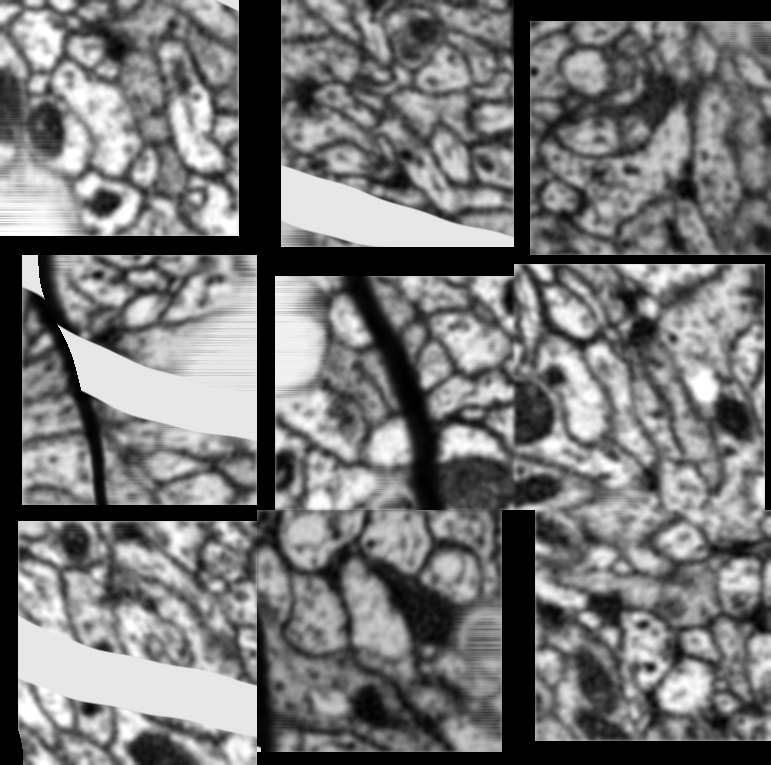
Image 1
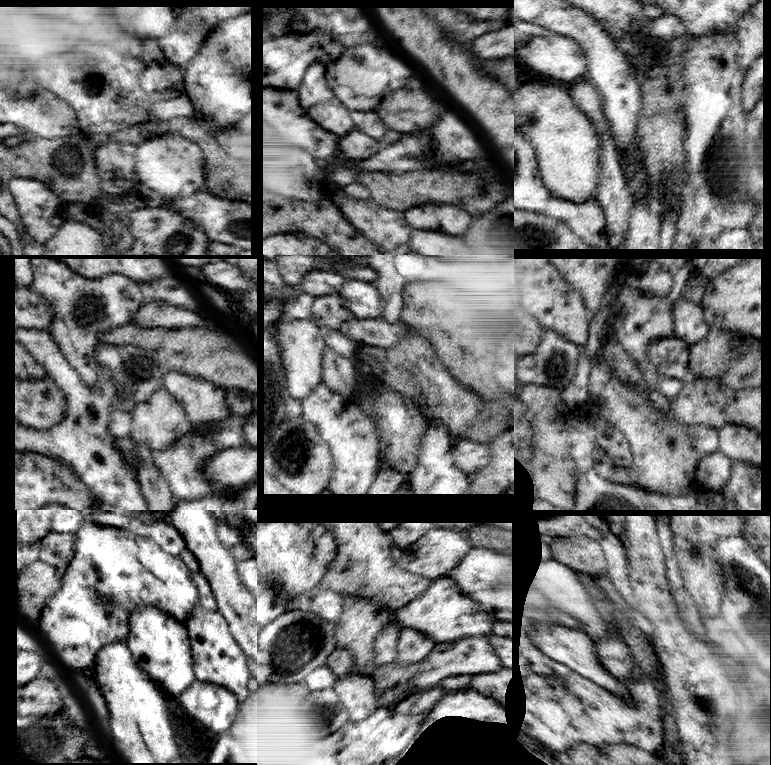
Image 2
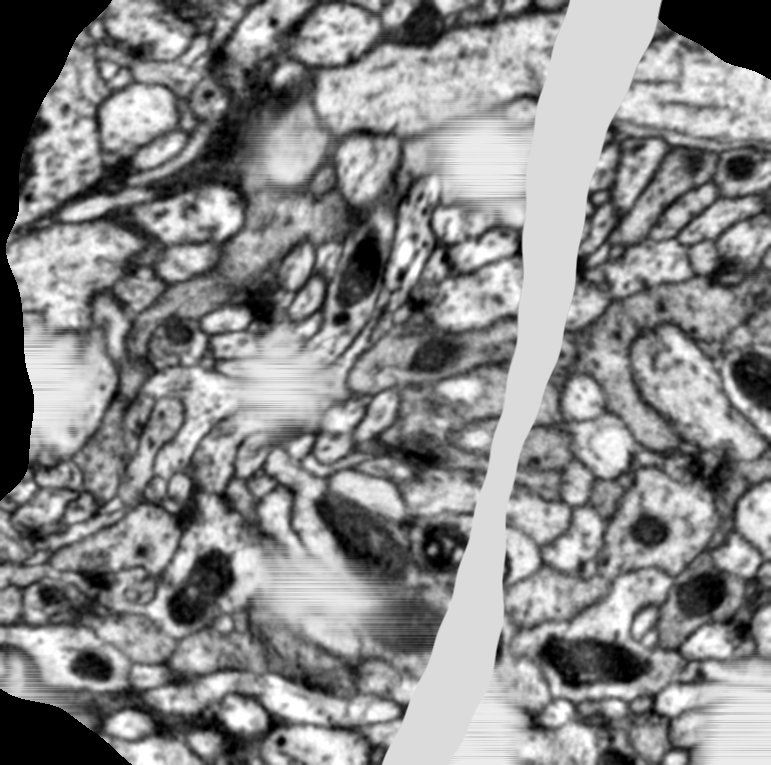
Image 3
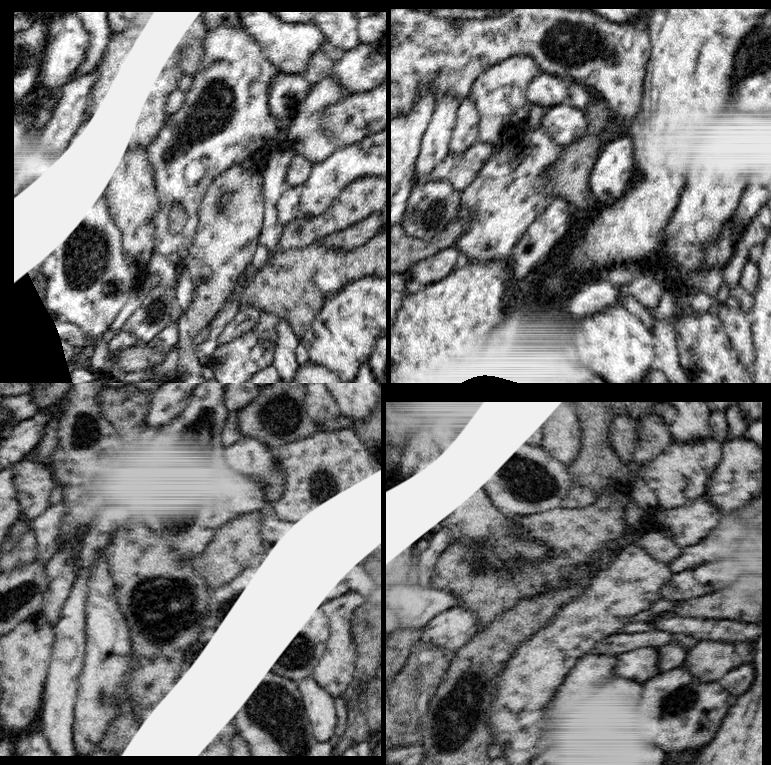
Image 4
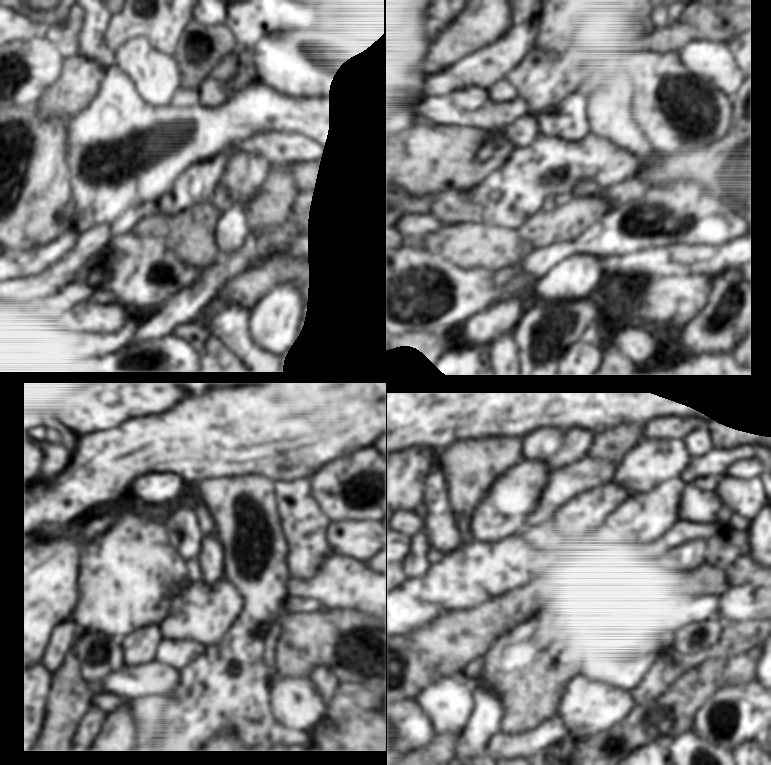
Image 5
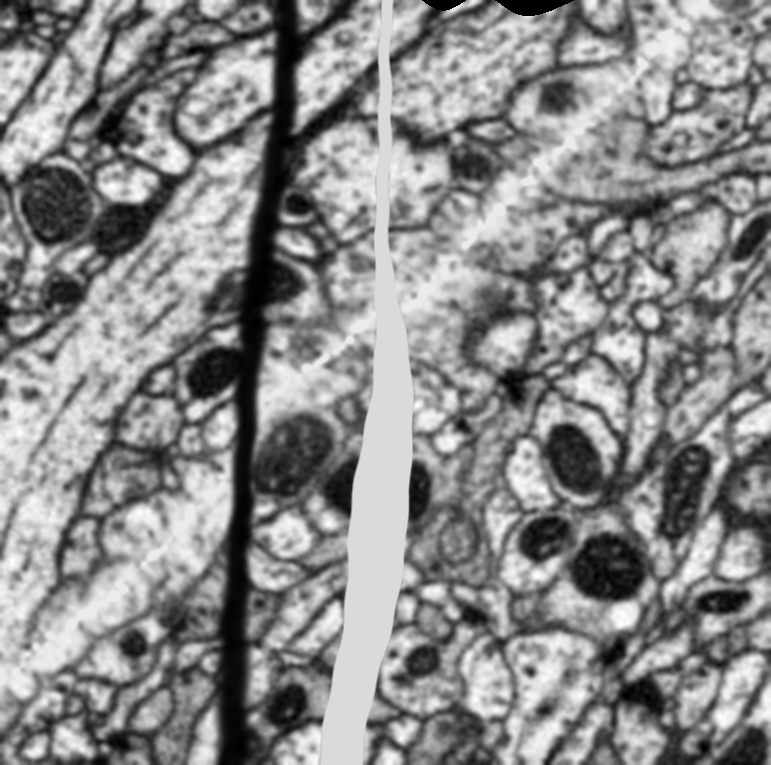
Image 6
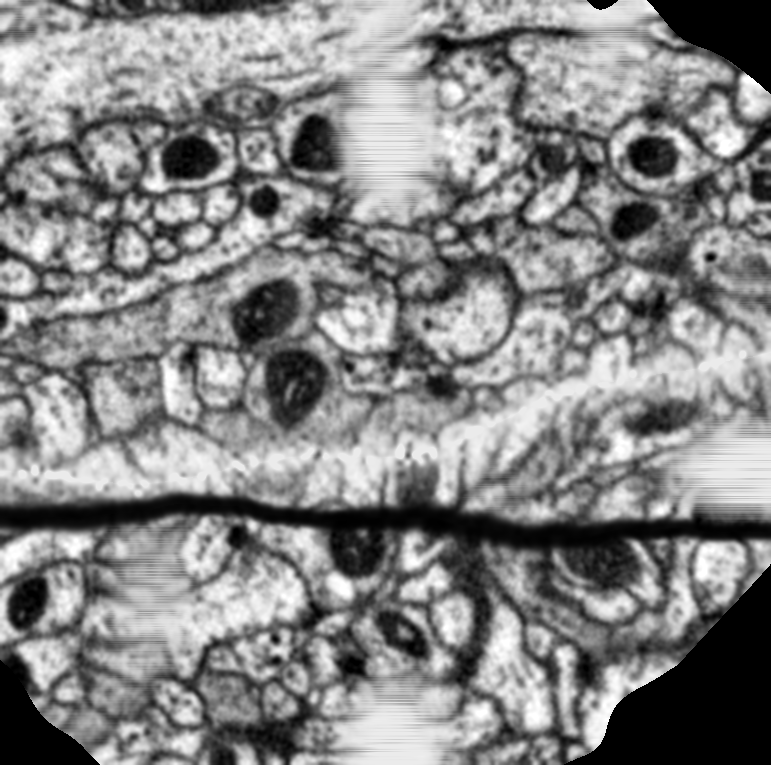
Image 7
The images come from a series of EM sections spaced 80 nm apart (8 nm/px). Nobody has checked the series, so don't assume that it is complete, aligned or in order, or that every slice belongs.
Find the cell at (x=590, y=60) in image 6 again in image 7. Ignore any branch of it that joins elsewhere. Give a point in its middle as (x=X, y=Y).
(x=711, y=123)

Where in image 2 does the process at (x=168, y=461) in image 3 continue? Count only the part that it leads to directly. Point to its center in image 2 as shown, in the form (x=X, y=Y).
(x=85, y=442)

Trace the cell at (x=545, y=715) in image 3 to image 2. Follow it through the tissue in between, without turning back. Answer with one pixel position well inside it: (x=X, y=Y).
(x=718, y=631)

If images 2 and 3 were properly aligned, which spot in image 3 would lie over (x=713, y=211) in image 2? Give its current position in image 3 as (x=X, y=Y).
(x=426, y=642)

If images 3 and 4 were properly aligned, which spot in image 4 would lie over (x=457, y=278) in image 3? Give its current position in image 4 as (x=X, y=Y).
(x=540, y=705)

